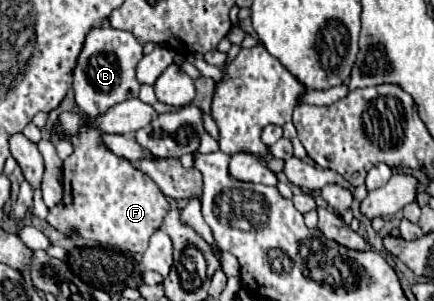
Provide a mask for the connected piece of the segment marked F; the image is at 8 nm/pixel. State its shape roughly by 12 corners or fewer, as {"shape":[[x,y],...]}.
{"shape":[[85,125],[64,139],[51,227],[145,253],[169,213],[149,175]]}

